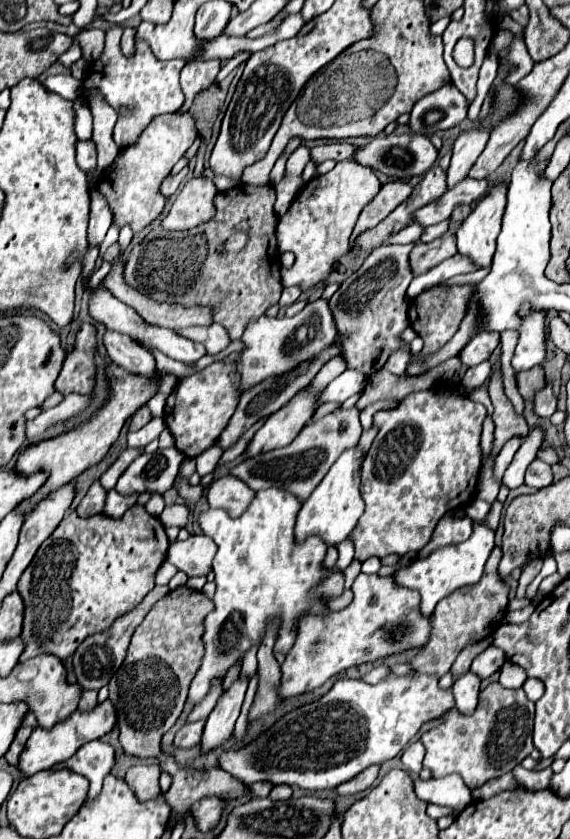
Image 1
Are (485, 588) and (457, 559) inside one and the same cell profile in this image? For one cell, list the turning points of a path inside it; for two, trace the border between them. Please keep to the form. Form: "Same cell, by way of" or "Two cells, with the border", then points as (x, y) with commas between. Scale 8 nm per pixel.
Two cells, with the border (431, 616), (442, 599), (451, 595), (460, 587), (467, 587), (478, 583), (484, 574), (487, 560), (490, 558), (491, 552), (495, 547)

